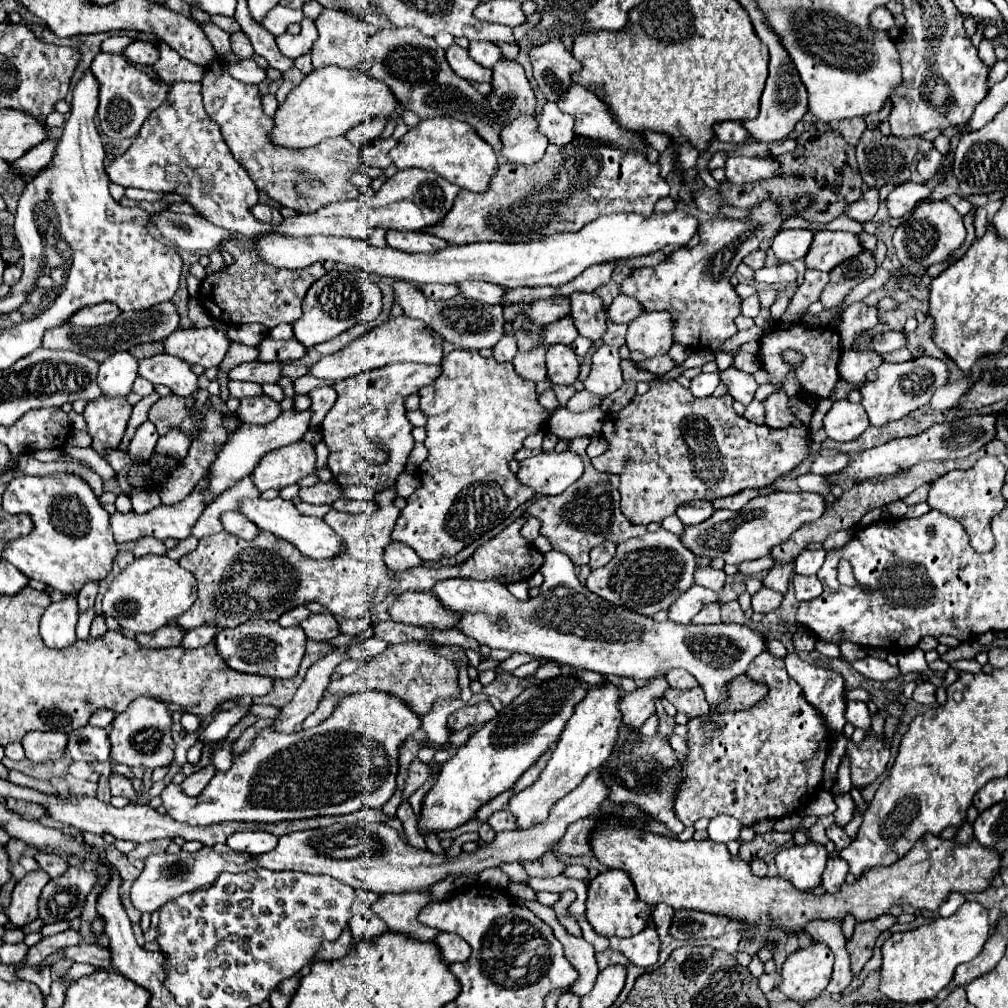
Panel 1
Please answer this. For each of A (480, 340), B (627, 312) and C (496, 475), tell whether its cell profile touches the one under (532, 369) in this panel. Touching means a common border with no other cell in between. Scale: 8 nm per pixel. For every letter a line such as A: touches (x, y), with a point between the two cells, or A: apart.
A: apart
B: apart
C: touches (520, 374)

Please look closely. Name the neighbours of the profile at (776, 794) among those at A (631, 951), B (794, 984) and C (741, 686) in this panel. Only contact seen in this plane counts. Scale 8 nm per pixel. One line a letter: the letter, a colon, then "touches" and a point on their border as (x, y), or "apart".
A: apart
B: apart
C: touches (756, 702)

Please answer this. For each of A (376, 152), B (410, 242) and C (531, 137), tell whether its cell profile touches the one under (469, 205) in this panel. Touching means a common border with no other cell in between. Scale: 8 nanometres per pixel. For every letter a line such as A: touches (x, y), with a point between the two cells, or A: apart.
A: apart
B: touches (437, 237)
C: touches (522, 164)

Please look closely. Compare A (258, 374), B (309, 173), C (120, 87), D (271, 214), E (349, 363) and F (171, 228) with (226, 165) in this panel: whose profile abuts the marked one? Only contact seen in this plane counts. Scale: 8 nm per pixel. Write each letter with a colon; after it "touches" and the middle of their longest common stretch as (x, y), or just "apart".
A: apart
B: touches (224, 139)
C: touches (154, 110)
D: touches (256, 218)
E: apart
F: touches (217, 224)

